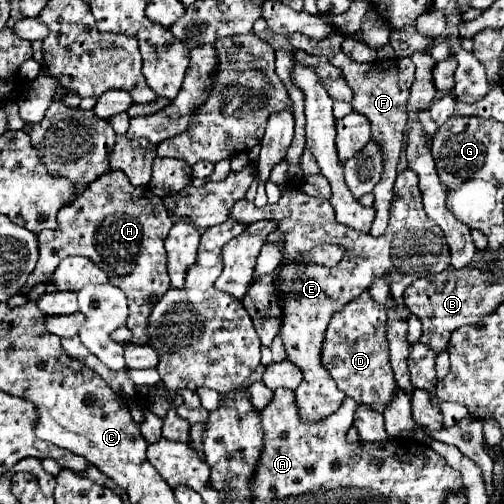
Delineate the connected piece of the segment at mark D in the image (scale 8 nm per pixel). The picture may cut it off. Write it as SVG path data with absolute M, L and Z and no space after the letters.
M361 293L353 305L345 305L341 313L335 313L325 333L321 359L333 375L337 387L347 397L353 397L357 403L365 403L383 413L385 403L397 389L385 345L385 307L373 303L369 293Z

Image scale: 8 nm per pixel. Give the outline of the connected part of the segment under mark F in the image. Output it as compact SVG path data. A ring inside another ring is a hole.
M293 33L293 35L289 35L289 41L295 49L303 49L303 51L313 53L313 55L325 55L335 67L339 67L343 71L343 77L347 79L349 87L355 93L353 111L365 115L371 123L371 139L381 147L383 167L385 167L379 183L373 189L373 195L375 195L373 207L375 207L377 215L375 215L375 221L373 221L373 227L371 227L371 235L381 237L385 227L387 227L387 221L389 221L389 205L391 205L391 199L393 199L393 183L395 183L395 177L397 177L397 161L399 161L399 155L401 155L401 149L403 149L403 133L405 133L405 127L407 127L405 105L407 105L409 89L411 89L413 77L415 77L413 63L409 61L409 57L395 57L395 59L389 59L385 63L367 63L367 65L355 63L349 57L345 57L345 53L341 53L339 37L329 37L325 41L313 41L313 39L309 39L301 33Z

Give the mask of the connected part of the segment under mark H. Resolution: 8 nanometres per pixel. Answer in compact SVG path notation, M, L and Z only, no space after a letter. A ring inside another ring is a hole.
M119 169L103 173L89 185L71 205L63 207L57 215L57 229L47 229L39 237L39 261L33 273L29 275L27 285L21 287L21 293L27 293L29 287L51 279L53 269L61 259L69 255L85 255L109 277L109 283L119 287L129 301L129 319L127 327L133 337L131 343L145 345L147 335L147 317L153 305L169 289L167 257L163 241L173 227L173 221L165 209L161 197L157 197L147 187L135 187L129 183L127 175Z

